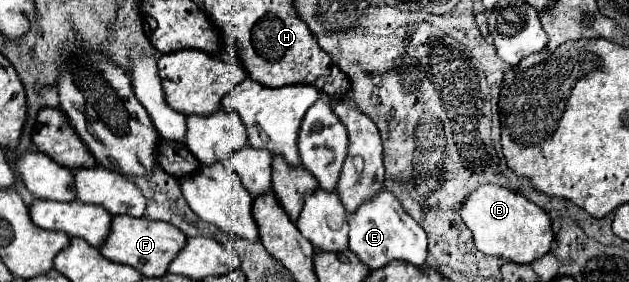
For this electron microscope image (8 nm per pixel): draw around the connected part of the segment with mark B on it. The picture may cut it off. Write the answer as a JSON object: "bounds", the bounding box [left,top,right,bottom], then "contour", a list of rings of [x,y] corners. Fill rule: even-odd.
{"bounds":[460,185,554,263],"contour":[[[482,185],[474,189],[470,195],[466,195],[460,215],[464,217],[466,227],[472,231],[476,249],[486,255],[504,257],[512,263],[532,263],[550,253],[554,241],[550,217],[536,203],[506,187]]]}

